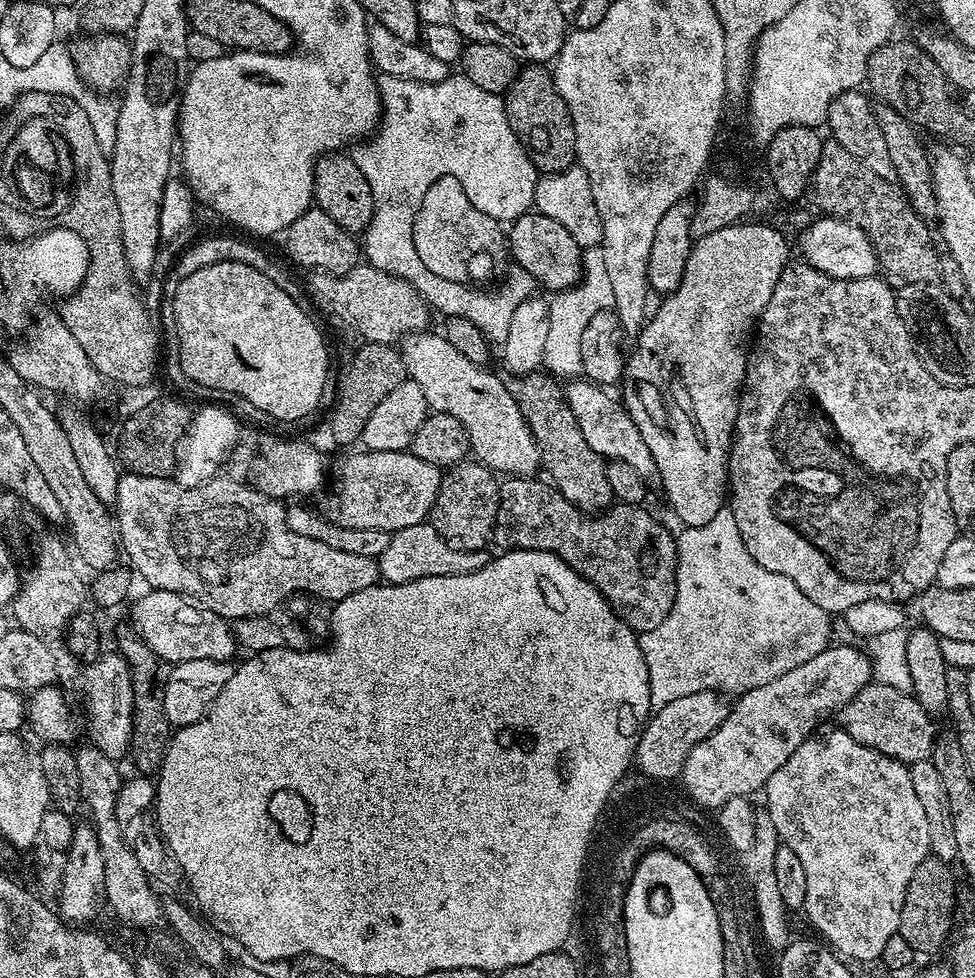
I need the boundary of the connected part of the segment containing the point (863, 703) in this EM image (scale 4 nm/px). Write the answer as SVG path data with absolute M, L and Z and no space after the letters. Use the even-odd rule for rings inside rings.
M865 683L852 700L839 708L839 716L839 727L848 732L850 738L909 766L929 759L932 745L938 739L933 717L917 702L915 695L889 684Z

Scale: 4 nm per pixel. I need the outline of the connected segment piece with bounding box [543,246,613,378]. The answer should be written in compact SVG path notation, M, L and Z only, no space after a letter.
M603 247L585 248L582 252L582 279L573 288L566 288L555 293L548 300L548 325L550 331L546 337L543 367L556 378L576 378L582 373L582 334L590 318L599 312L607 312L613 307L612 291L610 290L610 274L606 274L606 258Z

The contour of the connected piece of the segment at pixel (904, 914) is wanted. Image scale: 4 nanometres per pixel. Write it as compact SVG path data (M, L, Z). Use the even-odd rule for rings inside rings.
M929 855L914 870L914 878L906 886L906 898L900 911L899 935L910 942L918 954L932 952L940 947L948 936L948 927L952 924L952 903L956 900L956 884L952 881L952 872L945 861Z

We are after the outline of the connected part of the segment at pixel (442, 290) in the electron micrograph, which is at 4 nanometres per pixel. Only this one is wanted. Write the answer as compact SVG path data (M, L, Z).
M450 74L437 84L384 76L379 81L379 86L382 119L374 136L376 141L366 145L354 156L356 165L362 170L362 174L366 174L366 182L370 182L370 190L376 199L372 223L362 236L363 259L378 270L391 272L393 276L401 276L408 281L428 304L429 309L436 311L437 308L441 317L470 318L474 326L485 329L487 323L482 316L488 312L488 308L478 298L477 289L472 289L472 286L457 286L448 280L437 280L434 274L430 274L430 270L426 270L426 266L422 266L422 258L418 258L414 250L412 223L426 190L430 190L430 186L443 176L458 178L470 202L474 202L474 206L478 206L482 214L490 214L490 218L501 222L517 220L533 207L538 169L525 145L516 139L516 132L506 118L503 99L495 92L482 90L482 86L474 86L469 76Z

